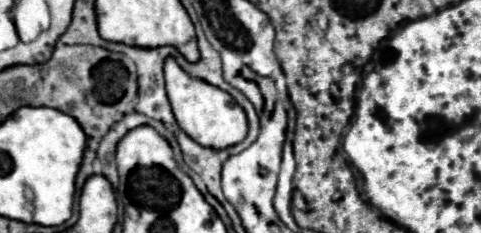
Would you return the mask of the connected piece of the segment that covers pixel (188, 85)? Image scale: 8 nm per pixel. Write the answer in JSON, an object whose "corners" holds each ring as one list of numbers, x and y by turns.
{"corners":[[173,57,165,61,165,83,167,83,167,97,173,107,173,115,179,127,199,145,209,149,225,149,237,145,247,135,247,117,245,111,237,105,237,101,219,87,213,87,205,81,189,77]]}

